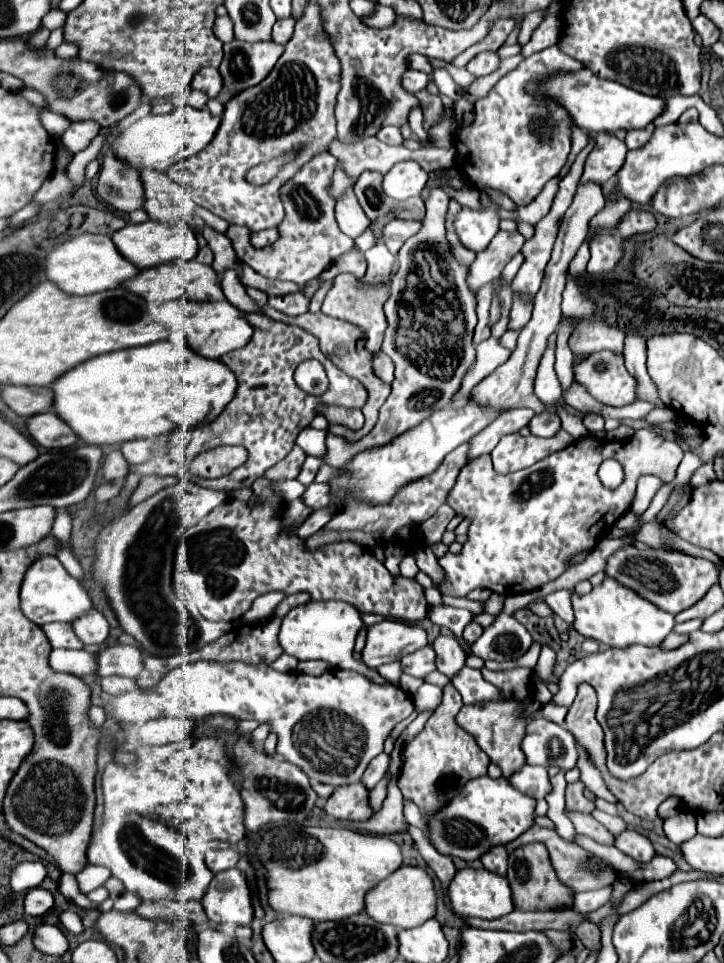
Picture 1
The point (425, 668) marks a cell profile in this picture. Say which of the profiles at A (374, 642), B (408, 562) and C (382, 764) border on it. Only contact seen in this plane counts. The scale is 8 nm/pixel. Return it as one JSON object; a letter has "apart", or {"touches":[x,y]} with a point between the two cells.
{"A":{"touches":[413,651]},"B":"apart","C":"apart"}

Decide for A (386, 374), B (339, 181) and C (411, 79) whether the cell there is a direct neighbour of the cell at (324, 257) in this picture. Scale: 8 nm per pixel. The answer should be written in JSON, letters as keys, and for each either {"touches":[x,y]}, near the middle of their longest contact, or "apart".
{"A":"apart","B":{"touches":[329,182]},"C":"apart"}

